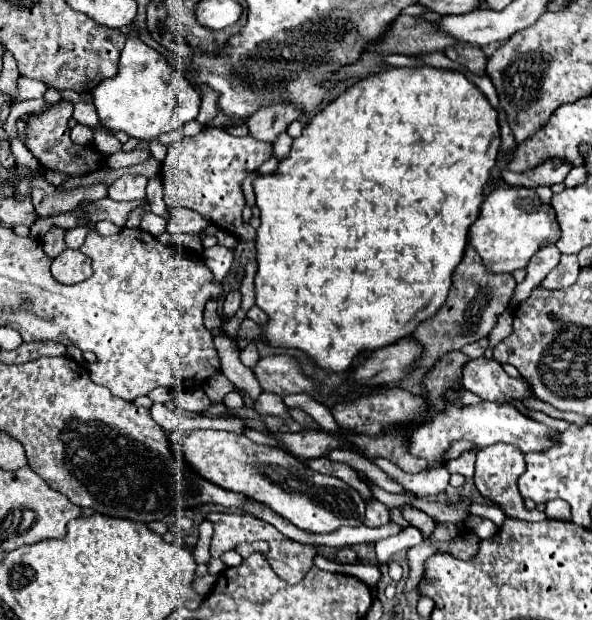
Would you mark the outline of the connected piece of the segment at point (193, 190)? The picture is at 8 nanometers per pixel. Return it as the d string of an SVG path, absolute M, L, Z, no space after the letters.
M203 127L195 137L181 137L169 145L169 153L161 165L163 173L163 199L167 207L189 207L211 219L221 229L237 235L239 241L255 239L255 229L243 223L243 181L253 175L273 155L273 145L257 141L253 137L235 137L225 129Z

